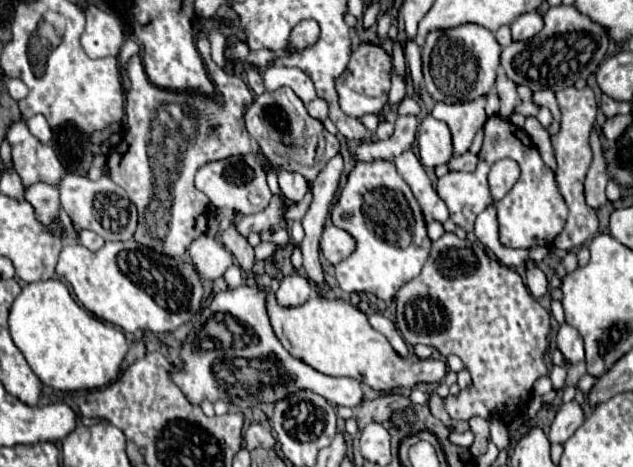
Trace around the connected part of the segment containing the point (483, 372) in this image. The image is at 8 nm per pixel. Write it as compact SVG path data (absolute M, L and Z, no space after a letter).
M445 232L433 242L421 274L399 288L395 304L397 326L407 344L427 344L441 356L457 354L473 378L471 388L461 390L457 398L449 396L445 400L445 408L451 418L469 420L471 416L481 416L489 420L491 414L499 414L503 422L511 422L525 410L535 380L547 376L543 354L547 350L547 336L551 328L549 312L531 296L521 276L513 268L503 266L479 242L469 242L467 238L461 240L453 232Z

